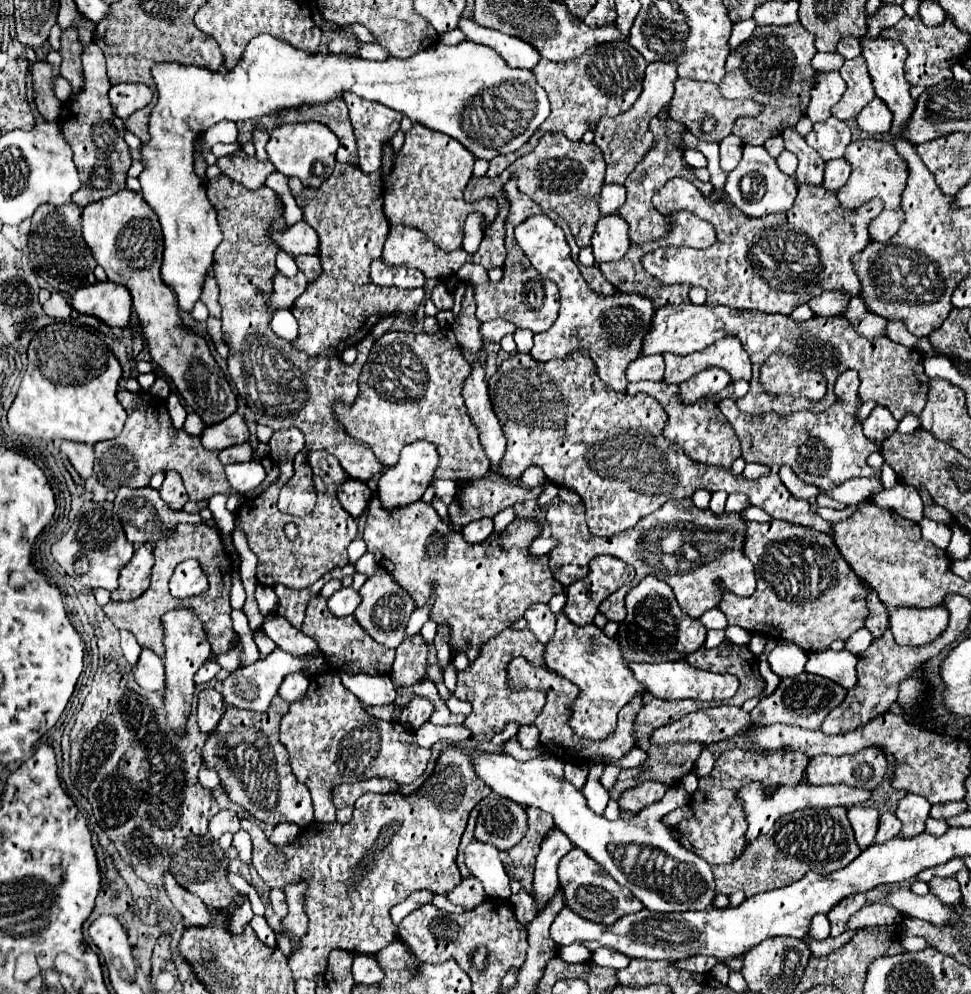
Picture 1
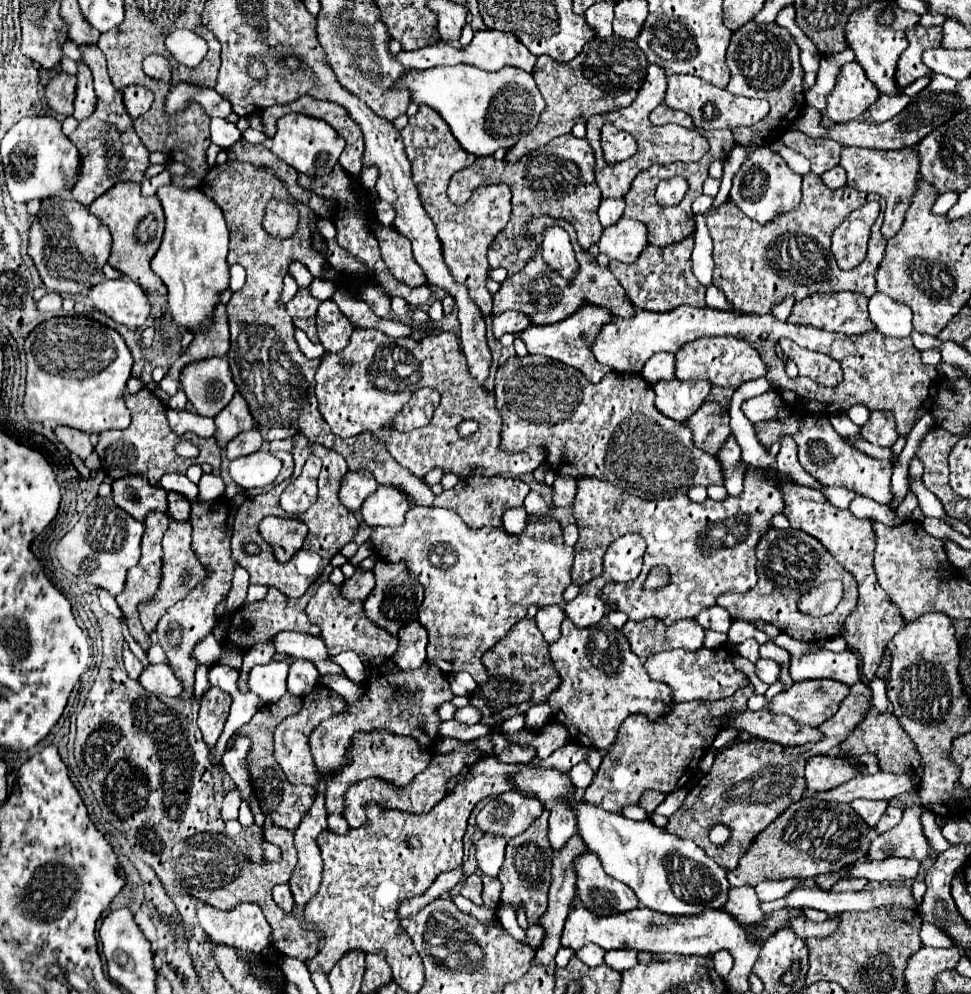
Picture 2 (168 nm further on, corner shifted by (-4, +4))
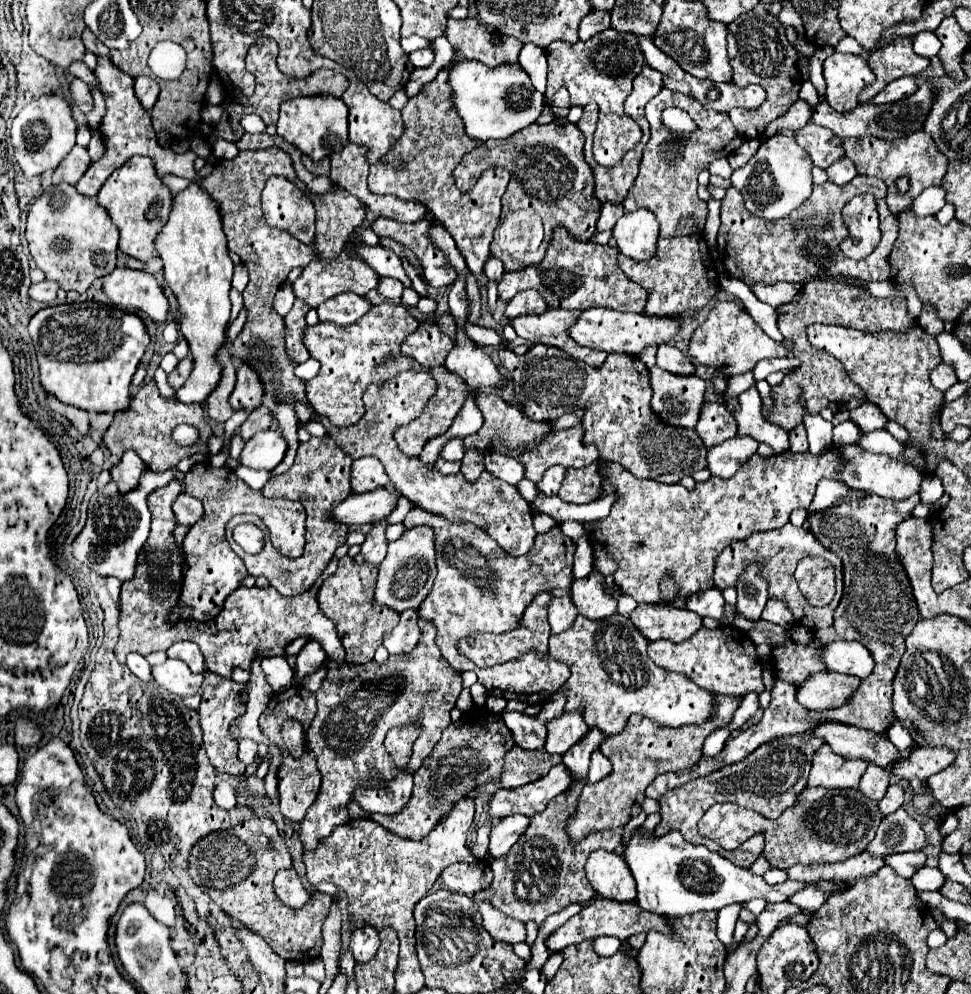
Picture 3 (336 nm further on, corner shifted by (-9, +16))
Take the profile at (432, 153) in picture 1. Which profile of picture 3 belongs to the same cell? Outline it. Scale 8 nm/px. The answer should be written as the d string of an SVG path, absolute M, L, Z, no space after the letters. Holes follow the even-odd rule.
M442 68L440 74L432 82L428 82L418 96L408 100L408 104L402 108L402 120L404 120L404 134L398 140L398 144L394 144L394 150L386 156L388 164L372 164L370 166L368 188L372 192L376 192L376 194L394 195L400 200L418 200L426 208L430 208L434 212L436 220L456 240L456 246L462 252L462 256L466 258L466 264L468 264L470 272L476 278L482 278L484 276L484 264L490 258L492 234L494 234L494 230L496 230L496 226L500 222L502 196L504 196L506 186L510 182L510 172L506 172L504 168L490 168L480 176L480 180L476 182L476 186L468 194L458 192L458 188L454 184L454 178L452 178L452 170L456 168L456 164L460 162L460 158L466 152L470 152L470 150L474 150L478 146L478 142L466 136L466 132L462 128L462 120L460 120L458 112L452 106L450 84L448 84L448 68Z

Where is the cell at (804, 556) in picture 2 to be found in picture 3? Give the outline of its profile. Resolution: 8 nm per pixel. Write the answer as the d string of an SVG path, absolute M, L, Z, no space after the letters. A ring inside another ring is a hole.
M784 524L782 528L776 528L776 530L766 530L766 532L756 532L740 542L734 542L732 546L728 546L716 560L716 570L714 570L714 584L718 590L724 590L724 588L736 588L740 576L742 576L742 570L748 568L750 564L754 562L760 562L762 564L762 578L768 582L768 596L770 598L776 598L776 600L782 600L788 604L788 610L792 612L794 620L806 628L812 628L812 630L820 630L820 628L828 628L832 626L832 616L834 616L834 610L842 598L842 560L830 552L828 548L824 548L818 538L808 532L806 528L798 528L794 524ZM806 556L822 556L826 558L828 562L832 562L836 566L836 598L824 606L824 608L812 608L804 596L800 594L798 586L796 586L796 580L794 580L794 570L796 570L796 564L798 560L806 558Z

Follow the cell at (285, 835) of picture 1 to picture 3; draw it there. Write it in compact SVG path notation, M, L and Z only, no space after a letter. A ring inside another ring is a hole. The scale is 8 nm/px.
M270 818L248 820L248 840L236 836L232 828L210 832L194 844L188 856L190 878L234 920L258 932L268 946L284 960L310 962L320 956L322 950L322 924L330 912L332 896L316 892L314 902L306 902L302 908L290 908L282 904L272 888L272 880L278 870L292 868L292 856L282 832Z

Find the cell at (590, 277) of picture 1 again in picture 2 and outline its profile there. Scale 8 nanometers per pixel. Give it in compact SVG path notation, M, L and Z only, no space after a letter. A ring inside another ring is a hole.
M539 216L539 218L533 218L527 224L529 234L533 234L537 242L541 242L543 230L549 228L549 226L561 226L563 230L569 232L571 242L573 242L573 250L575 250L575 258L577 258L577 264L579 264L575 276L571 278L571 282L561 278L555 270L551 270L543 262L543 258L539 258L541 252L537 252L535 258L521 272L505 278L499 292L493 296L493 316L503 314L505 310L519 310L519 312L525 312L527 316L531 316L533 324L555 324L555 322L561 322L561 320L569 318L577 310L581 310L585 304L595 304L595 306L607 308L613 316L631 318L635 314L635 310L633 310L633 304L629 302L629 298L625 296L625 290L621 288L617 278L609 272L609 268L599 266L595 256L591 256L587 250L583 250L579 246L575 230L567 220L555 220L555 218L549 218L549 216Z

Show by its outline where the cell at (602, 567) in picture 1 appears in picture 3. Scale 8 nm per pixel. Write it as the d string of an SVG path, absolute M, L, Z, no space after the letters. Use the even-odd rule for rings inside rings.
M592 570L582 580L574 580L570 592L578 612L590 620L616 614L616 600L604 592L604 576L598 570Z

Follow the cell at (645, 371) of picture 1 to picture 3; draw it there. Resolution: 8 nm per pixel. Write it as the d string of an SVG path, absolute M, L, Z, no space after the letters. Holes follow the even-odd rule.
M662 344L658 346L658 354L656 354L656 364L662 370L668 370L672 374L694 374L696 368L690 362L688 356L684 356L676 346L672 344Z

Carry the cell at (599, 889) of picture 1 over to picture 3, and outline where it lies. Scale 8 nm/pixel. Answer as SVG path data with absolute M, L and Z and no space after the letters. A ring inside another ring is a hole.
M594 850L586 862L586 876L598 896L616 902L634 902L636 884L632 872L616 852Z

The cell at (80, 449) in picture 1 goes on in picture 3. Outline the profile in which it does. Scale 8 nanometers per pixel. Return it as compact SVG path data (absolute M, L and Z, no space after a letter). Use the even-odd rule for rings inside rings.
M48 396L48 406L62 414L64 418L68 418L72 422L72 426L82 434L82 436L88 436L90 434L90 420L88 420L88 412L86 410L80 410L80 408L74 408L74 406L68 406L68 404L62 404L58 402L54 396Z

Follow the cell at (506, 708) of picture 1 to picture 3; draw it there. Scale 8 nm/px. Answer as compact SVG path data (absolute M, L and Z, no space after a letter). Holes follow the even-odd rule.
M548 592L538 594L538 596L530 602L530 606L526 608L520 624L518 624L514 630L504 632L504 634L478 634L476 640L474 640L474 644L468 644L468 642L462 644L464 654L466 654L470 660L474 660L474 664L478 664L478 666L492 666L492 664L498 664L498 662L508 662L508 660L512 660L512 658L518 658L518 656L526 654L526 652L536 652L536 654L540 654L540 656L548 656L550 626L548 626L548 620L546 620L546 612L548 612L550 600L552 600L552 596L550 596ZM484 646L486 646L486 648L484 648ZM492 646L498 648L498 650L492 652ZM488 650L490 650L490 652L488 652Z

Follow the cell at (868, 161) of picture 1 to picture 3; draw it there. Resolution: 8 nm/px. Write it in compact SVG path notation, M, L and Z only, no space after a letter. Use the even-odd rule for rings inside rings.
M924 130L902 136L898 140L878 140L878 138L848 138L844 140L846 156L854 162L856 172L864 176L882 178L888 184L888 206L890 212L900 214L904 208L910 206L910 200L918 196L928 186L940 186L946 174L946 156L942 156L932 140L930 134Z

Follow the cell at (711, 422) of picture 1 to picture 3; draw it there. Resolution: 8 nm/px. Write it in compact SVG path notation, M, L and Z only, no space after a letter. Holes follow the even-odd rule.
M706 402L700 412L700 420L694 428L698 436L704 440L708 448L722 444L724 440L736 436L736 420L734 416L726 410L722 402Z

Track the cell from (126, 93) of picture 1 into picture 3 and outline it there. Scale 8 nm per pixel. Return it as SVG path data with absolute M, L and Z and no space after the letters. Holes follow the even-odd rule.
M138 76L134 88L136 88L136 96L142 102L142 106L146 110L150 110L154 106L156 98L158 98L158 84L156 84L156 80L150 78L150 76Z

